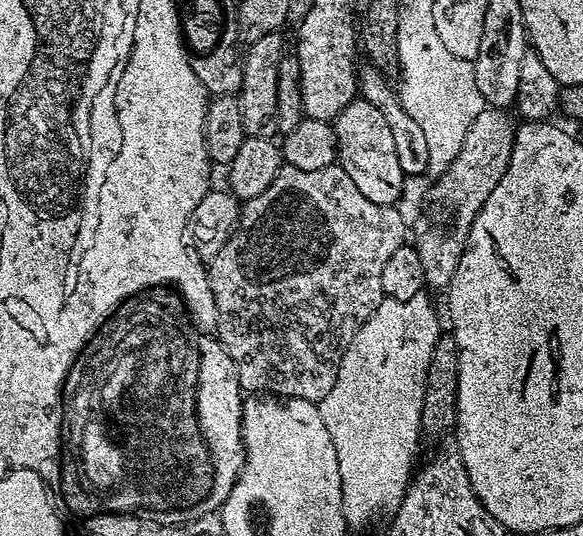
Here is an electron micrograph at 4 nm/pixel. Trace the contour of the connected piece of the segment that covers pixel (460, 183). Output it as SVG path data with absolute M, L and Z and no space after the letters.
M505 108L481 110L471 128L467 128L467 136L463 136L459 156L451 160L442 174L436 175L429 187L423 211L424 221L429 221L429 227L415 239L415 245L419 260L423 260L423 276L430 291L448 291L469 242L471 224L475 224L475 216L479 216L483 204L487 204L487 196L495 192L495 184L503 180L503 172L507 172L517 135L517 126L509 113Z

